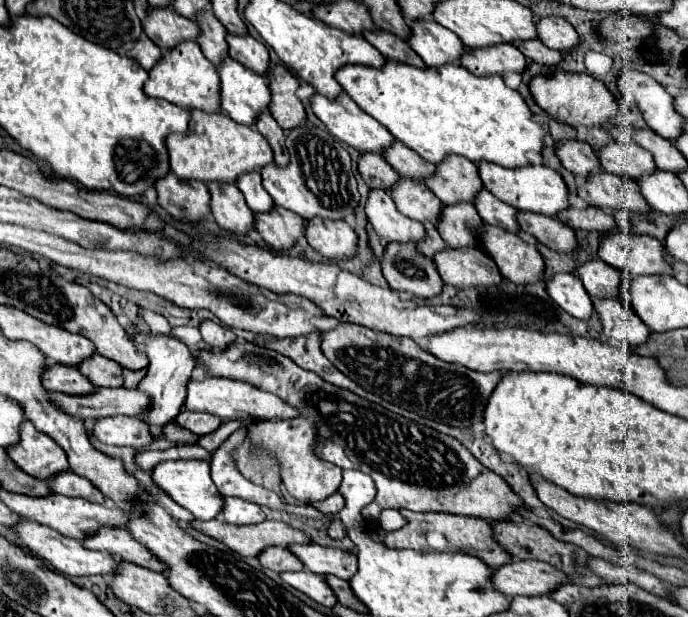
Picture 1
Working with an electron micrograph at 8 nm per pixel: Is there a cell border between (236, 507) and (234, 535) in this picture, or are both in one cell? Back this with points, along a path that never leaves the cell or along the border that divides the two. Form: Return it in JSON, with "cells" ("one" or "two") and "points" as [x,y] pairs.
{"cells":"two","points":[[220,516],[221,519],[224,519],[226,522],[228,522],[228,524],[235,525],[260,524],[260,522],[264,522],[264,520],[267,519]]}

